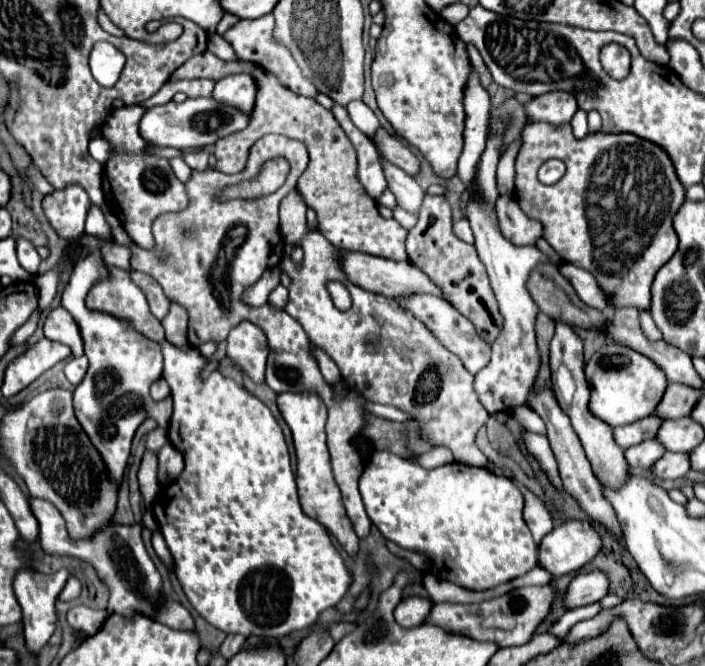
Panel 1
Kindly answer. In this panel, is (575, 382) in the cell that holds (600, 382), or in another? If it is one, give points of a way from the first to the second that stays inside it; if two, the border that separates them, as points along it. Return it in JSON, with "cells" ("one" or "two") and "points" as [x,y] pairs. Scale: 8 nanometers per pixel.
{"cells":"two","points":[[586,363],[584,371],[591,389],[589,408],[595,416],[599,417],[600,421],[607,423],[614,429]]}

